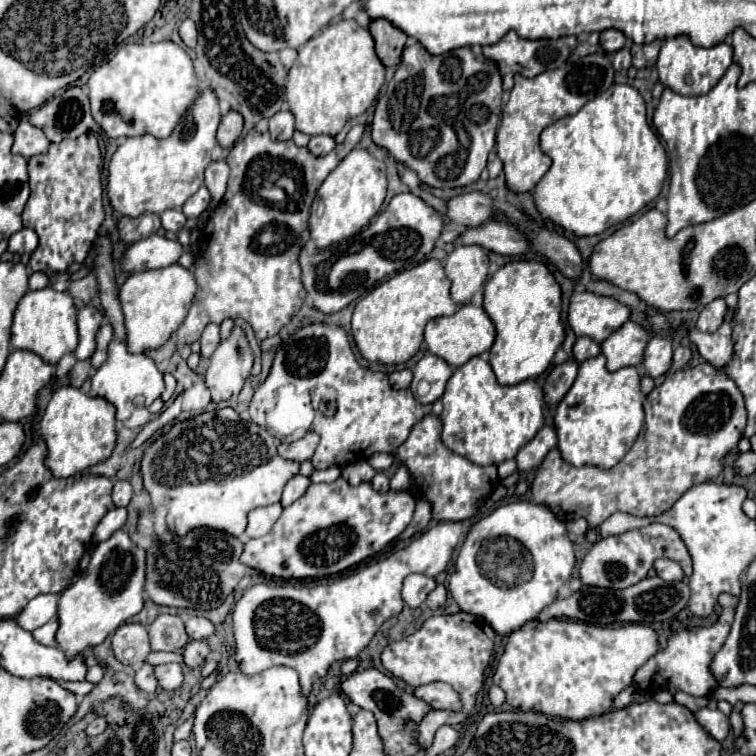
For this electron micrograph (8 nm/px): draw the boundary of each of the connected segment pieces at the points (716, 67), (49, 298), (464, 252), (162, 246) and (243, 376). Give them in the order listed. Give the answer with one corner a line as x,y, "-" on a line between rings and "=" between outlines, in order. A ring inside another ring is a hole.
681,34
675,38
667,38
665,44
661,46
657,60
659,82
683,96
701,96
707,94
721,80
731,62
733,62
733,48
727,42
721,42
713,48
697,48
691,44
687,36
=
51,286
43,288
43,290
29,290
17,310
15,310
15,318
13,318
13,326
11,326
11,344
15,350
29,350
35,352
37,356
41,356
45,362
49,364
57,364
65,354
71,354
77,348
77,308
73,304
73,298
69,292
57,292
=
457,246
445,260
445,274
451,280
451,296
457,304
469,304
473,294
487,280
489,258
481,246
=
151,234
127,246
121,270
123,272
143,272
151,268
165,268
179,260
183,246
177,240
169,240
159,234
=
241,328
219,344
219,348
209,358
209,368
205,372
205,384
211,392
213,402
229,400
237,396
241,386
249,376
249,348
247,338

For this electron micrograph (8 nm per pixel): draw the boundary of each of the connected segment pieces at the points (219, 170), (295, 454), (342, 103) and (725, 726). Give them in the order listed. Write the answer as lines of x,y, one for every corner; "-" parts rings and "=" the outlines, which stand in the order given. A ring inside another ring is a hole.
211,162
205,170
205,186
213,196
213,202
219,202
225,194
227,188
227,178
229,178
229,166
227,162
=
309,432
309,434
305,434
305,436
303,436
301,440
297,440
297,442
281,444
281,446
279,446
279,454
281,454
281,458
305,462
305,460
311,460
317,444
319,444
319,436
317,436
315,432
=
339,20
331,24
301,46
299,58
297,55
296,50
291,52
293,62
289,68
283,64
287,75
289,72
285,96
289,110
295,116
295,128
307,136
339,134
347,122
355,120
374,104
379,88
385,82
385,66
375,54
373,36
355,20
=
701,708
697,714
695,714
695,720
699,722
699,726
711,736
715,738
717,742
723,742
731,730
729,726
729,718
719,712
719,710
709,710
709,708

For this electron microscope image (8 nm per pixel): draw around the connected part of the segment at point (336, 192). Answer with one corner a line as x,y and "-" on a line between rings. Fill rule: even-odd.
355,148
351,150
341,164
325,178
317,196
311,204
309,216
309,230
311,240
319,250
329,248
341,240
355,236
369,220
379,212
387,194
387,178
385,178
385,164
375,160
367,150

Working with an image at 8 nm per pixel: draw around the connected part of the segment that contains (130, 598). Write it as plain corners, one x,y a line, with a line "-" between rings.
117,530
109,540
97,544
91,554
91,562
81,578
69,586
57,604
59,630
55,640
65,652
67,660
73,660
85,648
101,644
109,634
117,630
127,618
135,616
143,608
143,584
145,584
145,550
137,548
127,532

